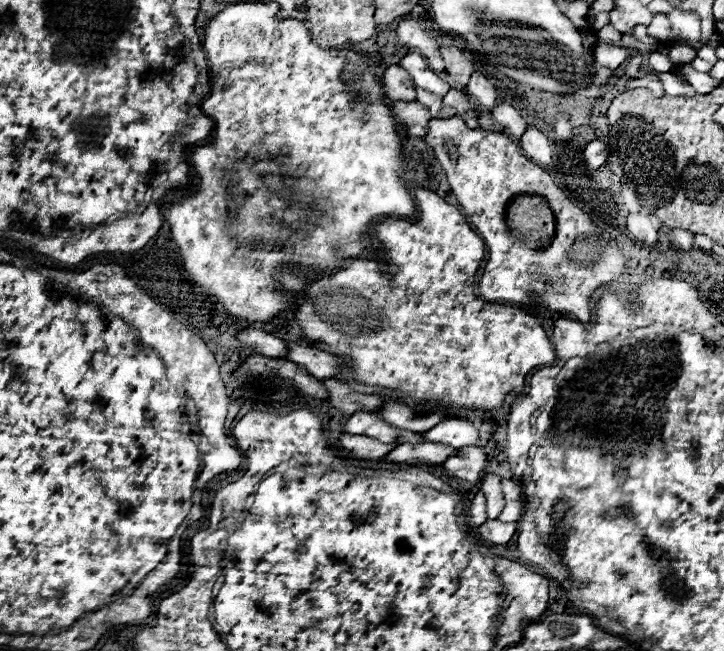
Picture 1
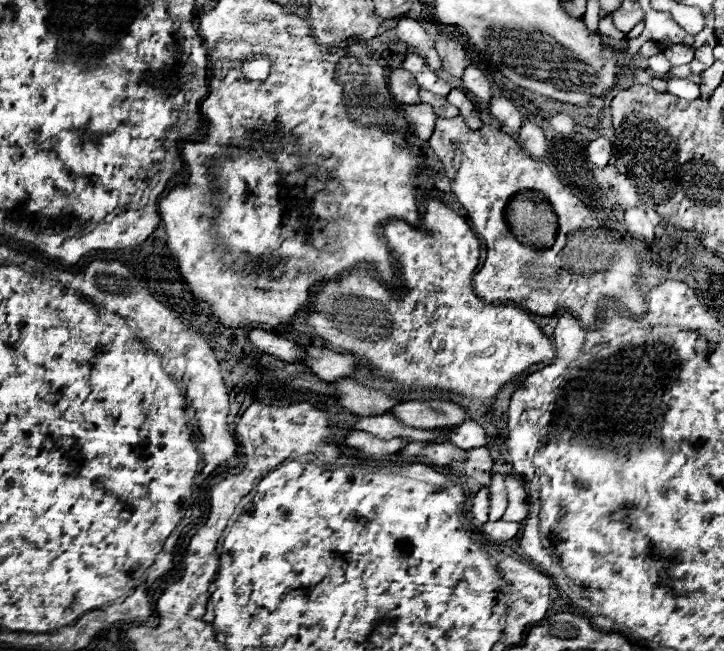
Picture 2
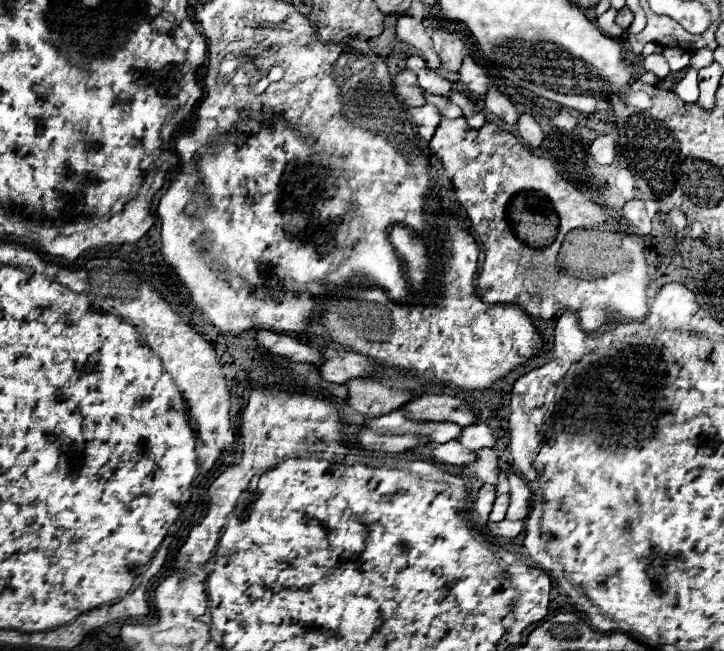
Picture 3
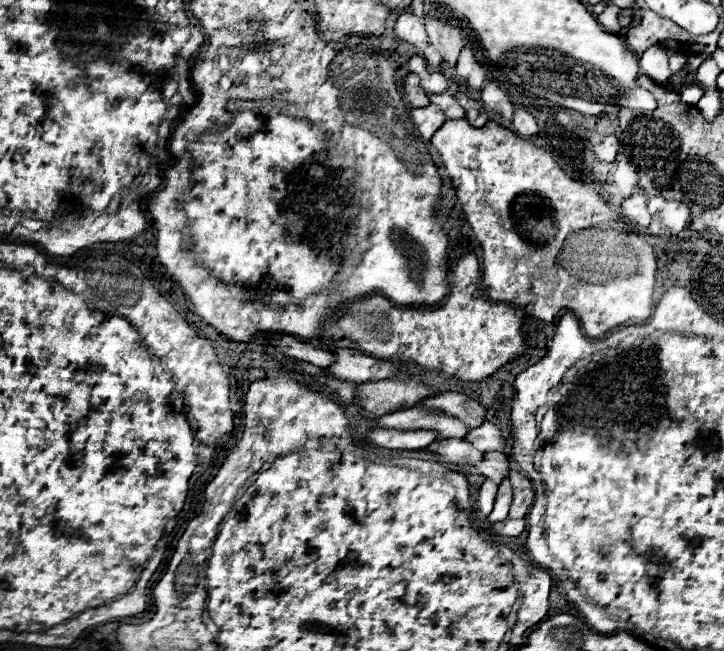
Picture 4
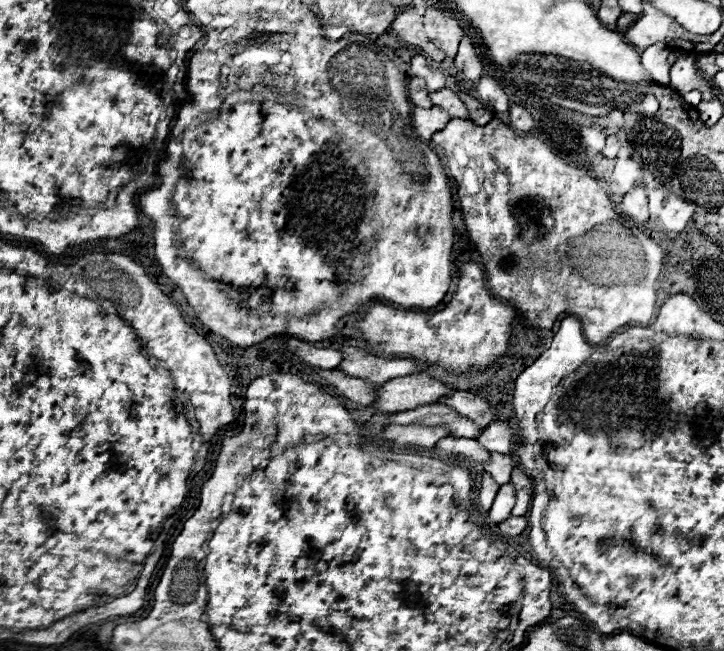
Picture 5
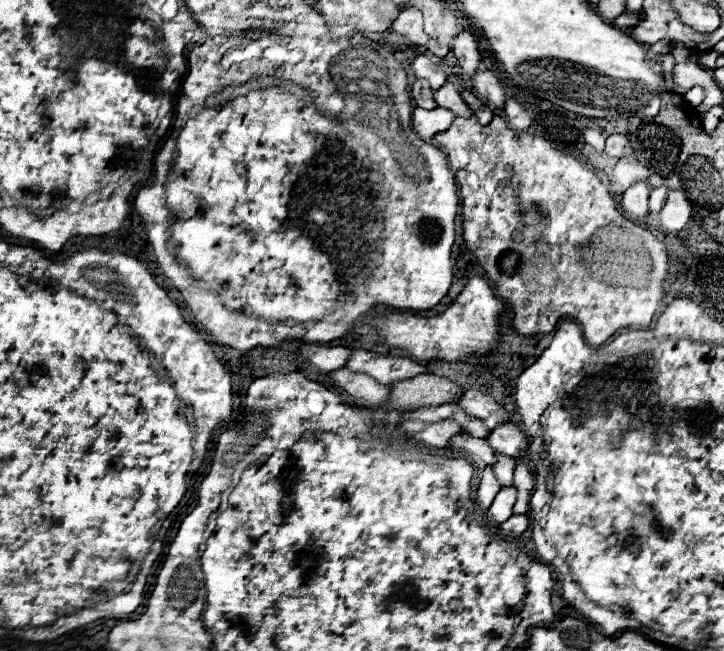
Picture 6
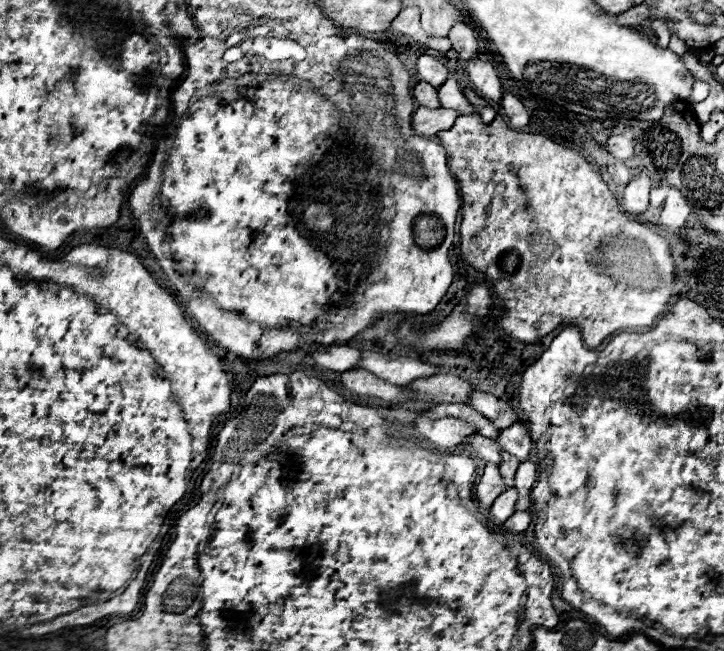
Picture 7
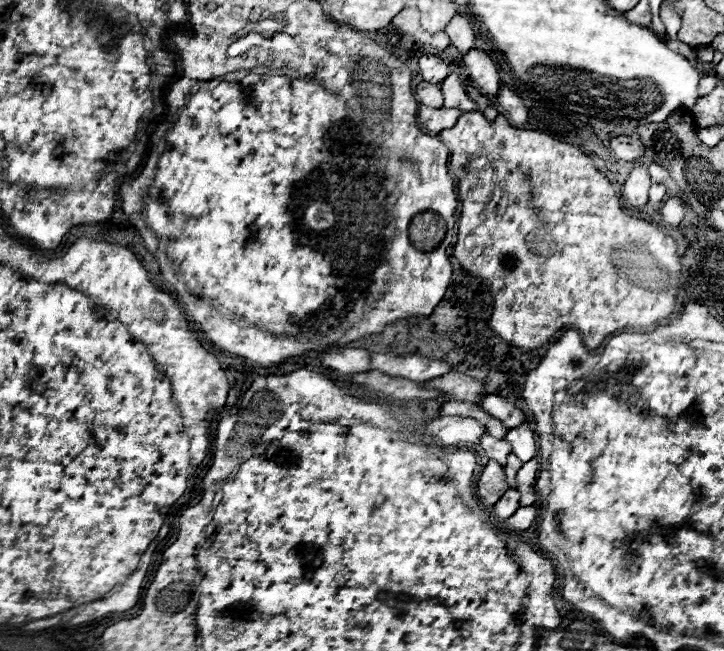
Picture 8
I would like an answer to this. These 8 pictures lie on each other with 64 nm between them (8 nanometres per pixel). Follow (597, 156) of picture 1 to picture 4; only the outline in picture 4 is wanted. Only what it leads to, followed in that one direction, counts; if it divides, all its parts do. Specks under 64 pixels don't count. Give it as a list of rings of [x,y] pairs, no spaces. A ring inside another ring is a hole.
[[[616,136],[602,138],[602,142],[594,146],[594,152],[596,152],[598,160],[602,160],[602,162],[614,162],[614,158],[618,154],[618,138]]]

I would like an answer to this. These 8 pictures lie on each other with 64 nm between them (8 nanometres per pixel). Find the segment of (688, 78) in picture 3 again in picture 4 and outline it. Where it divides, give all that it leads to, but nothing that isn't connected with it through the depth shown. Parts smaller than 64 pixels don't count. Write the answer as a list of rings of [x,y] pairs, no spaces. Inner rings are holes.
[[[692,80],[692,82],[688,82],[686,86],[682,86],[682,88],[678,90],[678,94],[682,96],[684,102],[688,102],[688,104],[698,104],[698,100],[700,100],[700,96],[702,96],[702,90],[700,90],[700,86]]]

